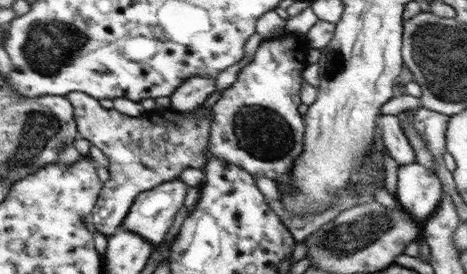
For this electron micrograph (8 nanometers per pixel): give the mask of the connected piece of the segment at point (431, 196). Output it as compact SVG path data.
M417 163L399 166L398 178L396 200L413 220L424 224L439 207L443 189L440 179Z

